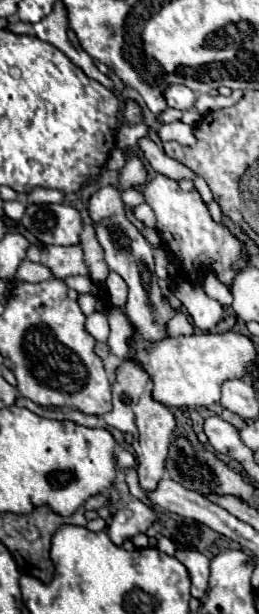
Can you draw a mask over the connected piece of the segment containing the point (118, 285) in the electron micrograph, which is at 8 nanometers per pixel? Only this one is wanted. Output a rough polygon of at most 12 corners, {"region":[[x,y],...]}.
{"region":[[115,271],[107,275],[105,293],[113,305],[123,307],[127,285]]}

